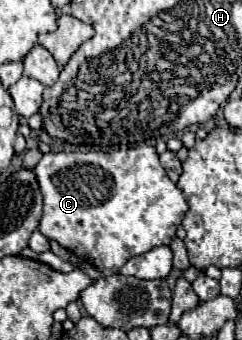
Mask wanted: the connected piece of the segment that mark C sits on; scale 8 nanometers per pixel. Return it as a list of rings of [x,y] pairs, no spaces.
[[[145,142],[109,151],[97,149],[87,153],[45,153],[35,167],[35,175],[43,193],[41,233],[75,253],[79,259],[95,265],[103,275],[115,275],[119,267],[123,267],[135,255],[147,253],[159,245],[171,245],[177,227],[189,211],[181,189],[167,177],[167,171],[161,167],[155,147]]]

